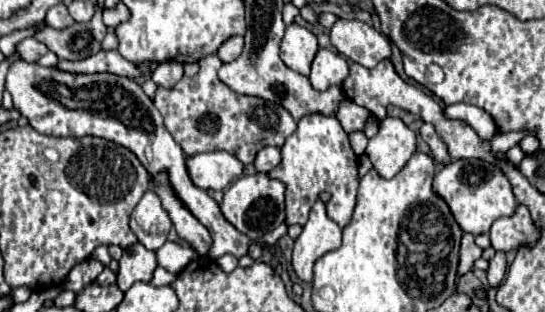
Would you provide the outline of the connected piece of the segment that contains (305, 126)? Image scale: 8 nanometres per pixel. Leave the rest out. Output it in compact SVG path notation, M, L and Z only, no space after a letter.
M321 113L307 115L297 123L297 131L281 147L281 163L269 171L271 179L285 183L285 213L287 225L305 225L309 211L321 193L329 193L327 215L339 225L349 225L353 217L357 187L359 187L359 157L351 149L349 137L339 119Z

